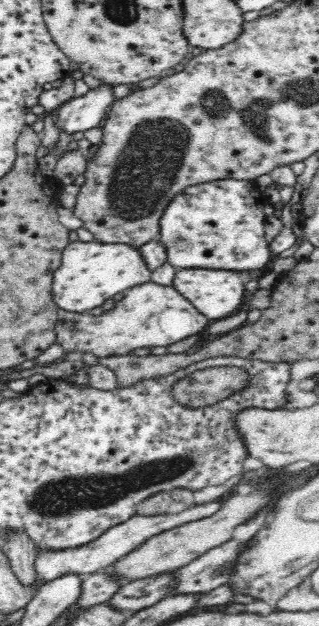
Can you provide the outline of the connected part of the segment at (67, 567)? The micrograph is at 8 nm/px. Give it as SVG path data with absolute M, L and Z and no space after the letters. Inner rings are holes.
M215 500L203 503L202 505L195 504L178 514L157 516L141 516L135 514L129 518L129 520L112 526L107 532L99 536L99 538L79 548L62 551L43 551L42 553L37 552L37 562L35 562L35 565L37 565L37 575L39 575L41 581L51 581L57 580L57 578L61 578L61 576L65 576L65 574L77 574L86 577L88 574L107 570L115 565L115 562L118 562L119 558L123 558L125 554L129 554L131 550L135 550L141 542L149 540L151 536L165 532L165 530L175 528L176 526L181 526L186 522L193 522L210 517L221 508L221 505L222 500Z

